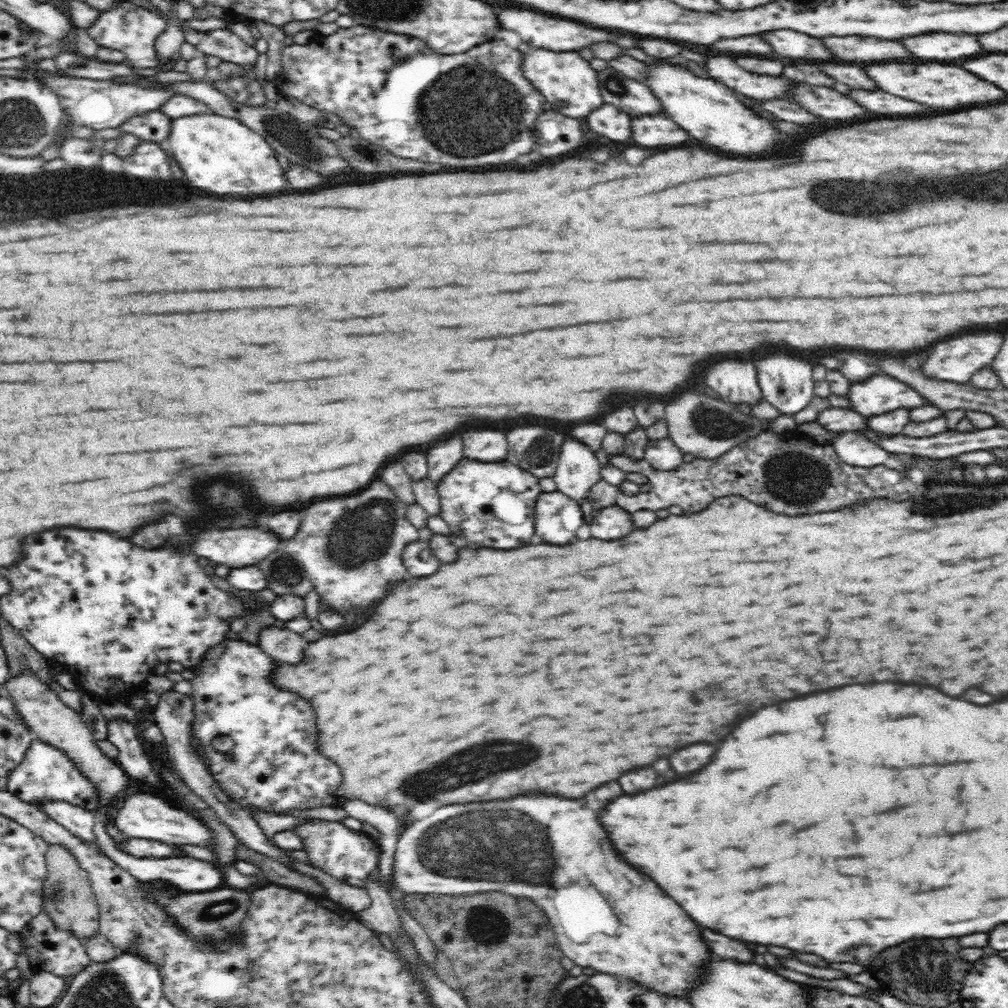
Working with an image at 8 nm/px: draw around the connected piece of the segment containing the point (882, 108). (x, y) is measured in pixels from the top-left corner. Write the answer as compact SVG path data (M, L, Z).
M850 90L846 94L858 106L862 106L864 110L876 112L876 114L920 114L926 112L924 106L914 104L914 102L906 102L906 100L898 100L897 96L880 92L880 90Z

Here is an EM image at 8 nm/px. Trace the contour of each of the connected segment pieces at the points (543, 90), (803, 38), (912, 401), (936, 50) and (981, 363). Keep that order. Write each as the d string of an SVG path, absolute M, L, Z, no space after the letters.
M531 47L526 54L523 54L520 71L523 77L544 96L552 111L567 118L584 120L603 103L598 90L597 72L590 66L588 60L576 52Z
M768 30L758 34L768 42L768 46L788 58L810 58L810 60L828 60L830 54L822 50L820 42L810 38L808 34L796 32L796 30Z
M888 374L872 376L864 384L854 384L850 388L848 400L851 406L862 416L880 416L894 410L912 410L928 406L929 400L914 387L900 380L890 378Z
M918 34L898 40L910 56L924 60L958 60L980 52L972 34Z
M994 332L986 334L966 334L948 342L936 344L930 354L918 363L918 369L926 378L953 383L966 383L977 371L989 366L1002 344L1002 336Z

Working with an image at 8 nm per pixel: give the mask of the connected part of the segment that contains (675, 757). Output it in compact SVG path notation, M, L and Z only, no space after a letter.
M694 744L694 746L682 748L676 754L672 754L672 758L668 758L668 762L670 762L670 768L680 778L690 778L692 774L706 768L710 758L714 758L714 754L716 754L716 746Z

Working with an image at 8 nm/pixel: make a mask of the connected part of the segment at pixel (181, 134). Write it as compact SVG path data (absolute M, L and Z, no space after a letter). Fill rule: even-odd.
M214 113L191 114L176 118L171 121L164 145L178 162L184 176L196 188L204 188L214 194L240 194L240 196L274 194L286 190L282 168L274 158L276 152L264 138L234 118L225 118Z

